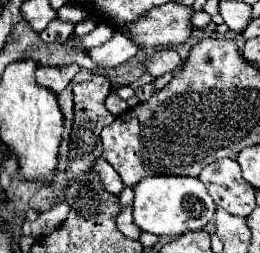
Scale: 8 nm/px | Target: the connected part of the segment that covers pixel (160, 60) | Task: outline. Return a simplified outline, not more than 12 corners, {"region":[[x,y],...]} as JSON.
{"region":[[171,49],[157,51],[147,61],[147,73],[159,77],[179,69],[183,59]]}

